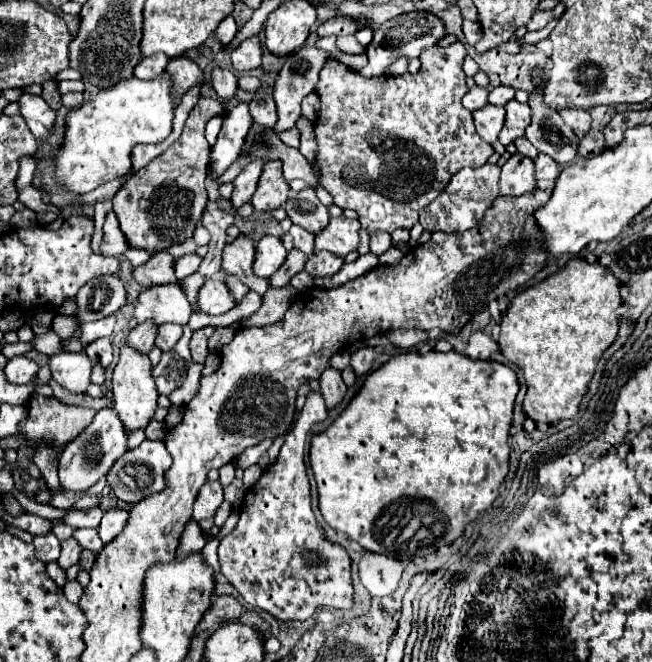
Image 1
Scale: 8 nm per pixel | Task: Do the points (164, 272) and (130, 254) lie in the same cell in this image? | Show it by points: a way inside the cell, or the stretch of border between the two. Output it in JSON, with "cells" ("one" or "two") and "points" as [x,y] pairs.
{"cells":"two","points":[[133,266],[144,264],[144,262],[147,262],[151,257],[153,257],[153,255]]}

